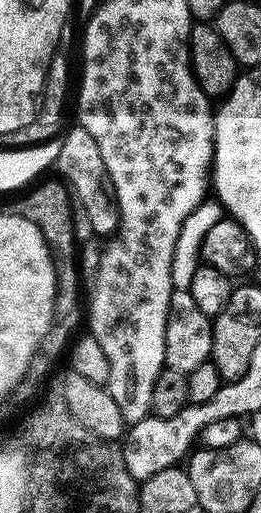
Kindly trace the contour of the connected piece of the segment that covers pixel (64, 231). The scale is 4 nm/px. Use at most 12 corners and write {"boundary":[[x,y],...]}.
{"boundary":[[57,178],[16,207],[54,259],[54,323],[32,364],[49,376],[84,317],[71,192]]}

